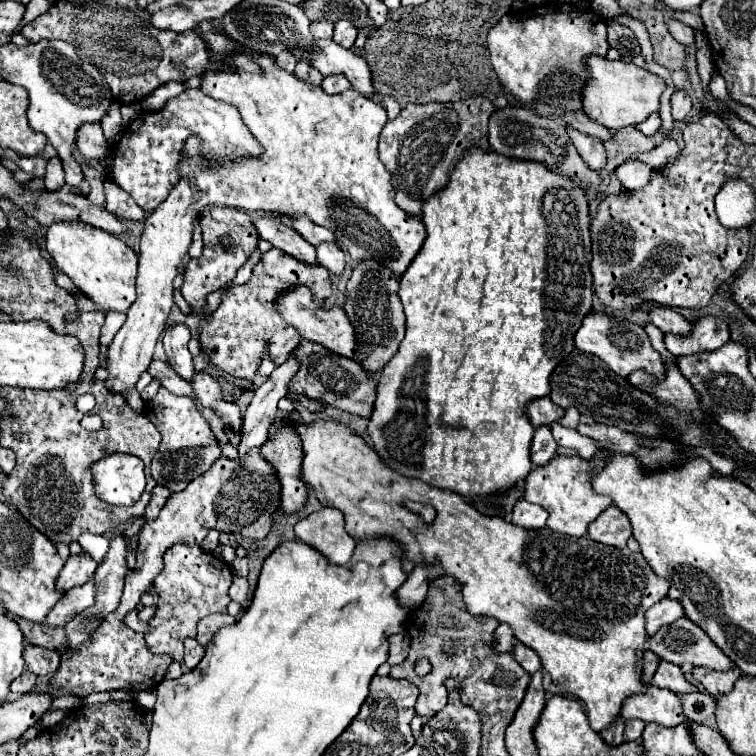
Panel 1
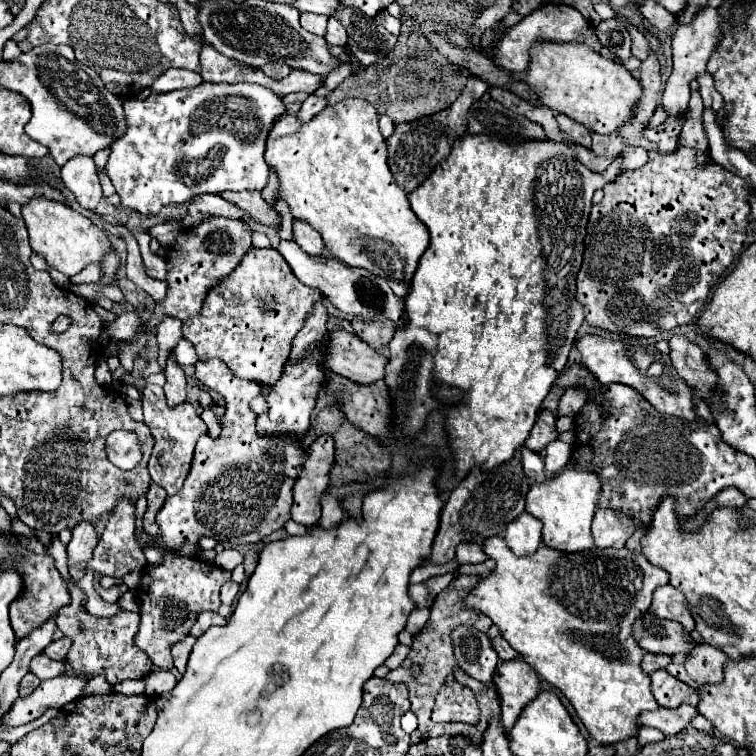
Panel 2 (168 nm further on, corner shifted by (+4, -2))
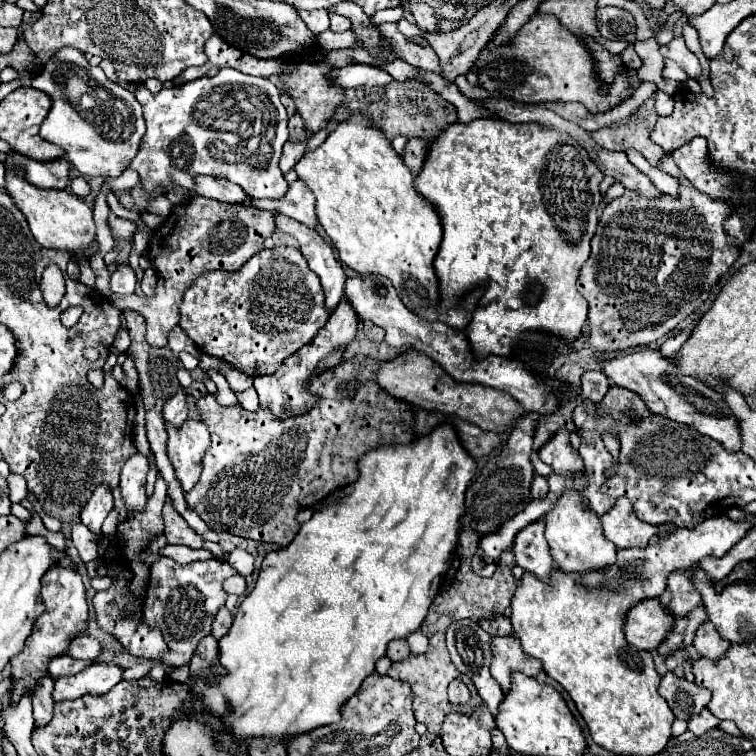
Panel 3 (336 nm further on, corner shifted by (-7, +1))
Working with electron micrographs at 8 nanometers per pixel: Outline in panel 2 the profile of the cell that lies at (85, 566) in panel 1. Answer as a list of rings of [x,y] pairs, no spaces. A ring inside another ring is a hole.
[[[76,525],[72,529],[72,541],[68,543],[68,567],[86,565],[92,559],[92,551],[98,543],[96,531],[92,525]]]

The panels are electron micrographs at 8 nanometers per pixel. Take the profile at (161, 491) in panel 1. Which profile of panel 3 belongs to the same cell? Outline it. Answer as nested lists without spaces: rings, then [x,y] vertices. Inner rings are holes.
[[[165,502],[163,506],[163,520],[165,520],[165,536],[169,540],[169,544],[183,544],[189,548],[203,548],[203,540],[199,538],[199,534],[195,534],[195,530],[191,530],[187,526],[187,522],[183,522],[183,518],[179,518],[177,510],[173,510],[171,502]]]

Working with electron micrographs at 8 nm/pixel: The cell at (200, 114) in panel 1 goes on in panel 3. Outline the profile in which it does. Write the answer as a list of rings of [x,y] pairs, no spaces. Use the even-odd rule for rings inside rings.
[[[223,68],[213,78],[197,78],[181,86],[163,88],[157,94],[151,94],[143,84],[137,84],[135,98],[143,106],[147,132],[143,136],[139,154],[133,158],[129,168],[139,172],[141,184],[147,192],[153,192],[155,186],[159,186],[161,190],[169,190],[175,184],[193,190],[193,178],[205,174],[231,180],[233,184],[241,186],[249,198],[255,200],[279,200],[287,194],[289,184],[279,170],[279,158],[287,140],[287,112],[279,100],[279,88],[269,78],[247,76],[239,70]]]

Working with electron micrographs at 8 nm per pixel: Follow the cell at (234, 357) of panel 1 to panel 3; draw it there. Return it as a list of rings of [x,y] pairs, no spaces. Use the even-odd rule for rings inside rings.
[[[289,246],[261,250],[259,254],[255,254],[255,258],[247,262],[247,266],[243,266],[243,270],[237,270],[235,274],[201,274],[185,290],[179,304],[179,316],[179,326],[187,332],[187,336],[197,344],[203,354],[221,358],[253,378],[273,374],[287,356],[307,346],[329,318],[319,276],[309,270],[307,260],[299,252],[299,248]]]

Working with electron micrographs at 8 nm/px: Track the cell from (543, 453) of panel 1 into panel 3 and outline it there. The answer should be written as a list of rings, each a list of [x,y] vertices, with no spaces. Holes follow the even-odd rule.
[[[535,476],[533,484],[531,484],[531,500],[545,498],[547,492],[549,492],[549,488],[547,488],[547,478],[543,478],[543,476]]]

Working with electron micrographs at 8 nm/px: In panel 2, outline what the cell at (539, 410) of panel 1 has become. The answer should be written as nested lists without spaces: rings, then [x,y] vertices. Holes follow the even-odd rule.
[[[540,411],[538,413],[538,421],[526,441],[526,447],[532,451],[542,451],[550,441],[554,441],[558,437],[556,433],[556,415],[550,411]]]

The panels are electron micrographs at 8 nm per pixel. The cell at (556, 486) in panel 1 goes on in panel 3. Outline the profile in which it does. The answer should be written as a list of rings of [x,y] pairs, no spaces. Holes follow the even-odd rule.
[[[567,490],[567,494],[563,494],[559,498],[555,508],[547,514],[545,522],[547,522],[545,538],[549,542],[553,562],[561,572],[587,574],[593,570],[605,570],[615,564],[617,550],[615,550],[613,542],[609,542],[603,536],[601,520],[597,518],[597,514],[591,514],[589,510],[585,510],[583,498],[579,498],[579,494],[575,494],[575,490],[571,490],[571,492]]]

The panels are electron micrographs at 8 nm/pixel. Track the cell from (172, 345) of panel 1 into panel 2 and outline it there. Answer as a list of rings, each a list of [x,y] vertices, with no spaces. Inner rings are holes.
[[[170,351],[170,355],[168,355],[164,375],[166,375],[164,393],[166,393],[168,405],[182,403],[186,399],[186,375],[184,375],[184,369],[178,365],[174,351]]]

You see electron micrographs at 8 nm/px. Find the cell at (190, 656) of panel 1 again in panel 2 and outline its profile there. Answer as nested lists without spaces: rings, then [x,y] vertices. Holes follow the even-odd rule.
[[[188,635],[184,641],[180,641],[180,643],[176,643],[176,645],[172,647],[174,667],[176,667],[180,673],[184,673],[184,669],[186,669],[186,663],[188,663],[188,657],[190,657],[190,651],[192,651],[194,643],[196,643],[196,639],[194,639],[192,635]]]

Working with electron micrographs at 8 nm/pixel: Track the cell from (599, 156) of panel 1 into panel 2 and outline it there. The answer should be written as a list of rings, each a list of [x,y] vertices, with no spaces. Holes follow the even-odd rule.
[[[556,115],[556,121],[558,121],[558,125],[560,125],[560,129],[574,141],[574,143],[578,143],[578,145],[584,145],[586,149],[590,149],[592,145],[590,145],[590,133],[588,133],[588,129],[584,129],[584,125],[580,125],[580,123],[576,123],[576,121],[572,121],[570,117],[564,117],[564,115]]]

